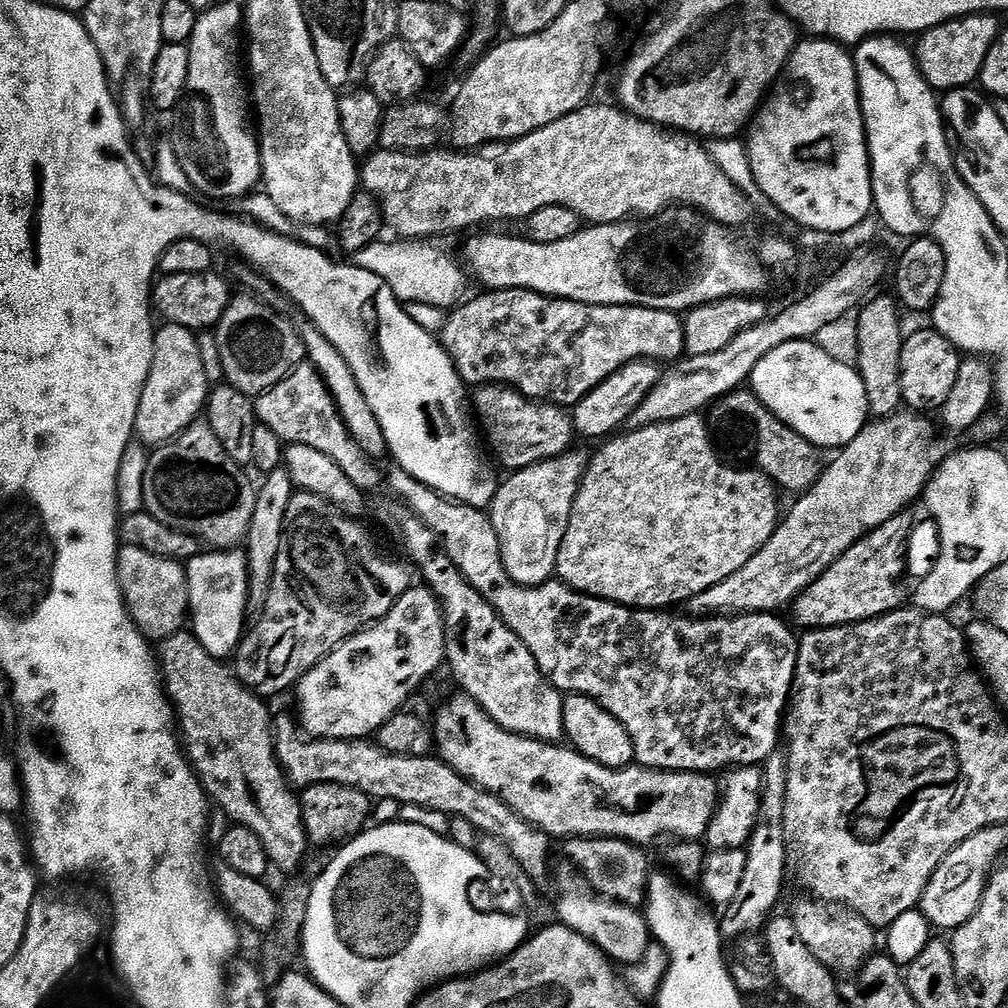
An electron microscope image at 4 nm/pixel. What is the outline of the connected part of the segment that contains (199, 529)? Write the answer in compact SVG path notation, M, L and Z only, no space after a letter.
M201 418L182 435L175 436L168 444L159 445L149 455L144 478L144 508L158 523L164 523L174 531L196 536L201 545L209 549L239 549L247 541L256 501L256 488L244 472L247 471L236 464L226 450L222 450L222 442L218 442L218 434L214 434L207 419Z

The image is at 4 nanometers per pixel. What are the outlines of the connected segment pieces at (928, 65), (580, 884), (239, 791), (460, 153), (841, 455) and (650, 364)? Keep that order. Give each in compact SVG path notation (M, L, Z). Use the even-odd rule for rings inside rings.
M992 14L959 16L957 20L948 20L923 33L917 39L920 41L914 44L914 55L925 82L940 94L975 85L986 62L986 54L990 54L990 46L994 46L1000 35L1002 24L996 20L999 19Z
M564 872L556 880L556 888L560 891L560 897L556 900L559 923L594 942L608 955L608 959L617 965L636 964L646 954L650 945L645 913L628 904L619 904L617 900L607 900L592 889L583 875L572 872Z
M178 631L163 641L158 648L158 663L162 669L168 698L178 717L178 732L182 737L183 747L197 776L203 781L209 801L215 807L217 804L229 816L232 824L246 826L254 830L258 838L262 838L262 846L266 846L266 854L273 869L294 871L303 862L308 848L310 849L310 841L304 829L299 795L294 791L293 785L288 783L284 769L280 767L280 760L276 757L274 716L273 713L268 713L268 708L264 705L267 703L244 687L229 669L227 672L221 661L206 654L191 631Z
M589 102L580 108L577 112L566 114L558 118L558 122L550 122L550 126L542 126L542 130L534 130L517 140L510 140L503 144L486 144L483 148L475 150L433 150L430 152L392 152L388 148L380 148L372 153L363 161L362 167L358 172L358 180L362 185L363 191L369 192L375 196L380 203L380 215L383 223L388 224L397 232L397 237L404 240L426 240L429 238L440 238L436 236L448 236L451 232L460 232L463 228L476 228L479 224L492 224L495 220L517 220L523 222L527 220L534 210L542 210L542 206L566 206L566 210L574 210L574 214L580 216L581 221L593 224L619 224L621 220L629 218L651 218L659 212L667 212L674 207L691 208L706 216L710 220L715 220L717 224L727 226L729 229L736 230L739 224L747 222L751 216L754 216L754 209L749 204L748 199L718 170L718 166L710 158L707 147L699 139L693 138L685 133L675 130L665 131L659 124L652 124L648 120L639 120L625 112L619 106L611 108L608 104L595 104Z
M920 414L904 416L882 416L873 419L864 425L864 429L845 448L839 449L832 461L827 461L826 467L821 471L818 482L809 492L797 495L792 509L787 509L786 515L777 524L770 542L742 566L730 578L710 586L710 590L702 590L694 598L686 601L687 615L703 618L710 615L735 616L737 614L751 614L754 612L775 613L776 608L791 605L800 593L807 590L823 572L850 546L854 546L862 537L872 529L890 522L898 513L909 507L911 500L921 499L924 487L932 478L936 467L932 465L933 439L937 433L932 424Z
M635 360L622 366L622 370L610 374L610 378L606 378L606 382L602 382L594 390L590 390L590 394L586 394L586 398L579 400L571 409L570 415L575 435L577 437L604 436L603 438L608 438L617 430L623 429L630 416L634 414L634 410L638 409L638 406L650 394L650 390L654 390L661 375L661 365L650 360Z

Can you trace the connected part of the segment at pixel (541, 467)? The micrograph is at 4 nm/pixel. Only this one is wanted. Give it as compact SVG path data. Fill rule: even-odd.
M569 450L552 459L543 460L534 466L517 469L505 483L497 487L495 498L490 505L490 515L495 532L499 536L502 550L503 565L516 584L532 587L544 584L555 575L558 550L565 540L569 528L569 516L576 501L577 490L580 488L587 472L589 457L577 450Z

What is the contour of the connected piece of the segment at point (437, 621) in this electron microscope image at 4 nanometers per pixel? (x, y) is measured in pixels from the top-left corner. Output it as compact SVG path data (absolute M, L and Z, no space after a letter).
M413 586L378 623L343 640L318 666L314 666L294 689L300 703L299 723L309 737L317 740L362 740L375 737L405 702L417 691L416 688L439 664L445 663L444 610L440 601L427 586Z

